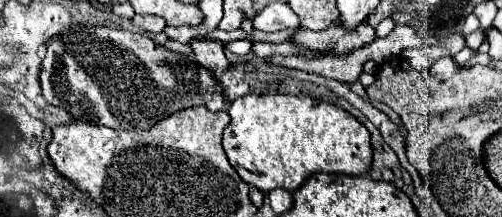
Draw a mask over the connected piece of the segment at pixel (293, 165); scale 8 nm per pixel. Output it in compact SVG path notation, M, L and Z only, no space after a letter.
M244 95L230 103L228 113L230 123L222 135L228 161L248 185L264 193L278 187L292 193L314 173L364 175L370 169L372 147L368 129L354 115L332 103L316 101L306 95Z

